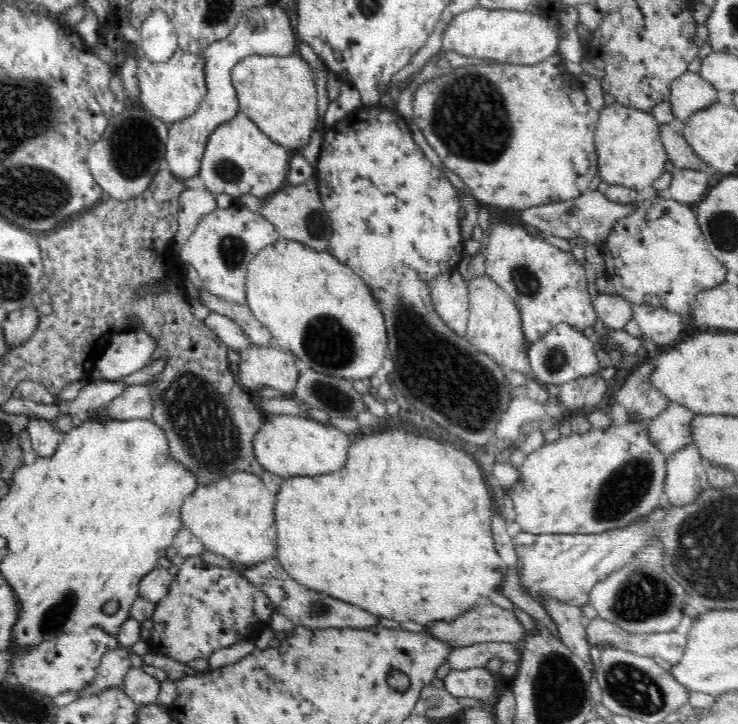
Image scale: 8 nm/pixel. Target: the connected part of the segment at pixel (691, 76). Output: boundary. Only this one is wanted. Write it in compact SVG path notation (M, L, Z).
M687 71L672 82L668 101L674 117L685 123L694 112L717 102L716 89L698 72Z

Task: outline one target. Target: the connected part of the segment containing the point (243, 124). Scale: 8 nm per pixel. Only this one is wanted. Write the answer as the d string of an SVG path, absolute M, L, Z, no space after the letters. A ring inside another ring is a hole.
M239 114L210 134L198 175L213 195L229 194L234 198L250 194L265 198L287 181L288 150L268 138L246 114Z

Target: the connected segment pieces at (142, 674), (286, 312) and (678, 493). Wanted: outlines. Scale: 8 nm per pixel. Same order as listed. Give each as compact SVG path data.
M132 667L124 677L122 691L139 706L156 704L160 694L160 681L141 668Z
M280 238L264 246L248 266L247 305L254 316L271 332L274 345L290 350L312 370L328 376L352 380L374 376L387 357L385 320L370 287L362 277L339 262L328 250L312 250L301 242Z
M693 442L668 456L664 502L671 506L694 503L709 488L705 468L706 463Z

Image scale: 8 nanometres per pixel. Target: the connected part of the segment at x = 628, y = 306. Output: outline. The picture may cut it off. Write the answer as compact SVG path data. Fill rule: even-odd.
M599 294L593 301L597 318L604 322L606 328L624 330L624 326L632 320L635 304L627 301L622 295Z

